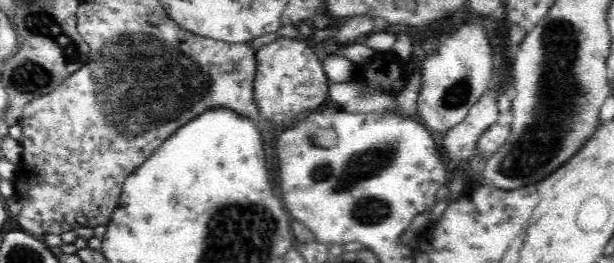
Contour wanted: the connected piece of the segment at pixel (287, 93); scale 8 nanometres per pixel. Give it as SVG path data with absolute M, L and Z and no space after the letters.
M280 36L264 44L257 54L256 79L254 79L254 100L262 114L263 121L284 125L292 123L301 114L316 113L323 108L328 95L329 79L319 58L311 47L300 39Z

